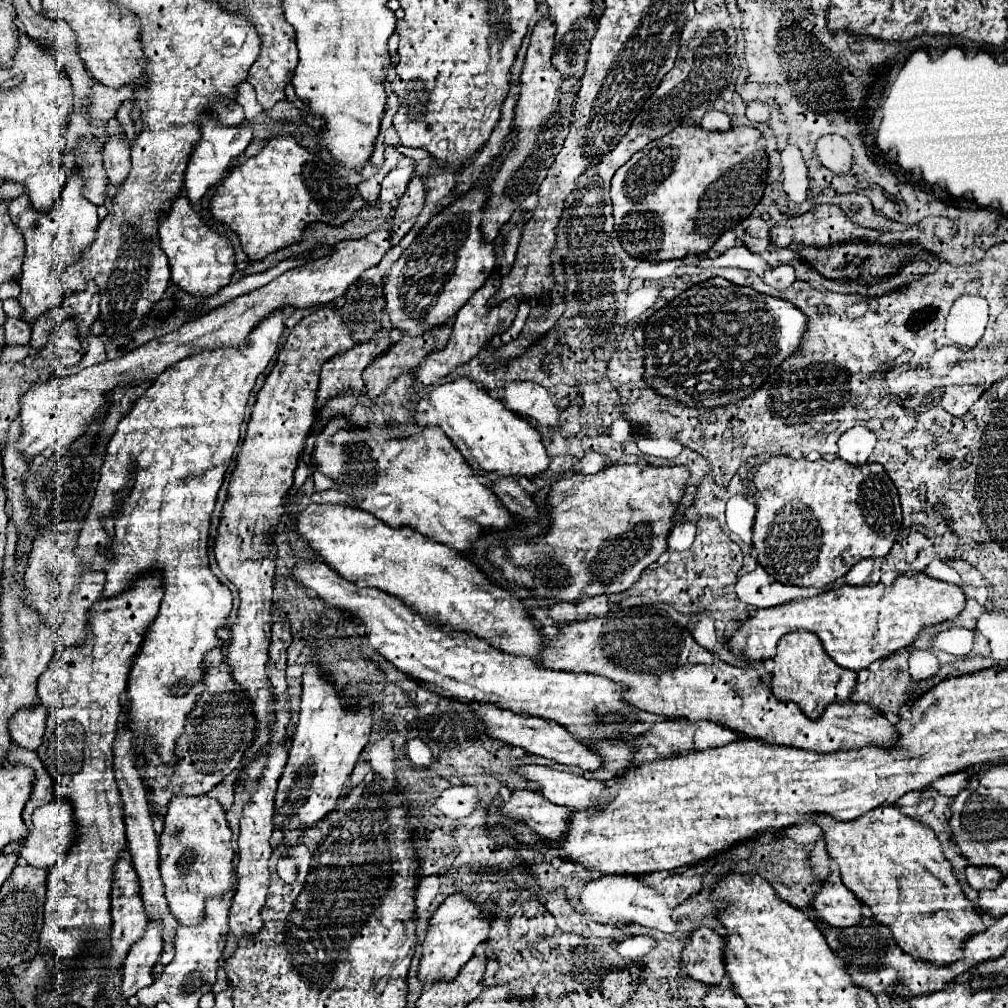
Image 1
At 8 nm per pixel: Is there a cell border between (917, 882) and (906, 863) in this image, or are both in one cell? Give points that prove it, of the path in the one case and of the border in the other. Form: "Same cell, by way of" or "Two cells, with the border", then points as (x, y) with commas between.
Same cell, by way of (911, 873)

